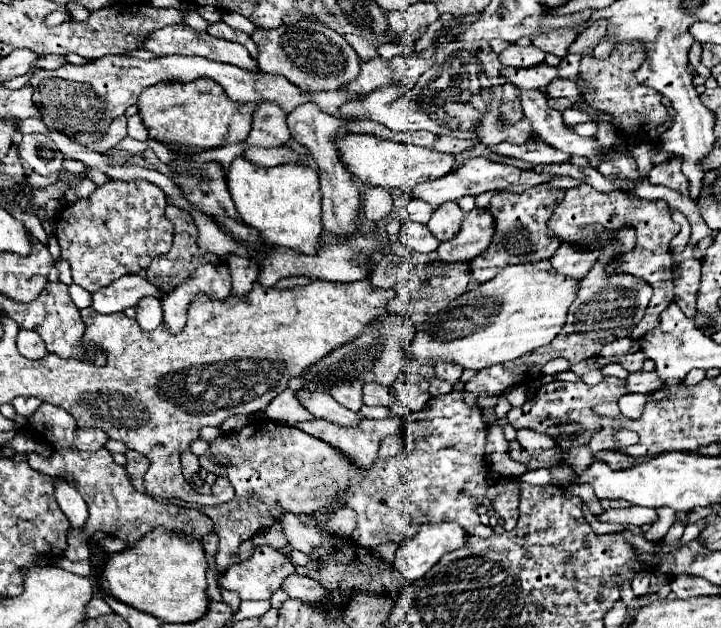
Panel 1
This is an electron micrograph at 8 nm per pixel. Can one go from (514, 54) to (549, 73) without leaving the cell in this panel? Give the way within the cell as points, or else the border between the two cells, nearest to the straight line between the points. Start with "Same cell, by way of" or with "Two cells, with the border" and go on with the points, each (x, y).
Two cells, with the border (502, 66), (509, 66), (514, 68), (529, 68), (544, 63)

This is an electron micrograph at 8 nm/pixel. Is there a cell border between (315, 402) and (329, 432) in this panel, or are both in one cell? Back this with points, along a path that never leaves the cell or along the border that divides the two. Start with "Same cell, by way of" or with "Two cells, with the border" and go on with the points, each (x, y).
Two cells, with the border (316, 418), (326, 419), (331, 423), (336, 423), (337, 425), (350, 428), (359, 427), (359, 425), (362, 424), (362, 422), (364, 421), (364, 418)

